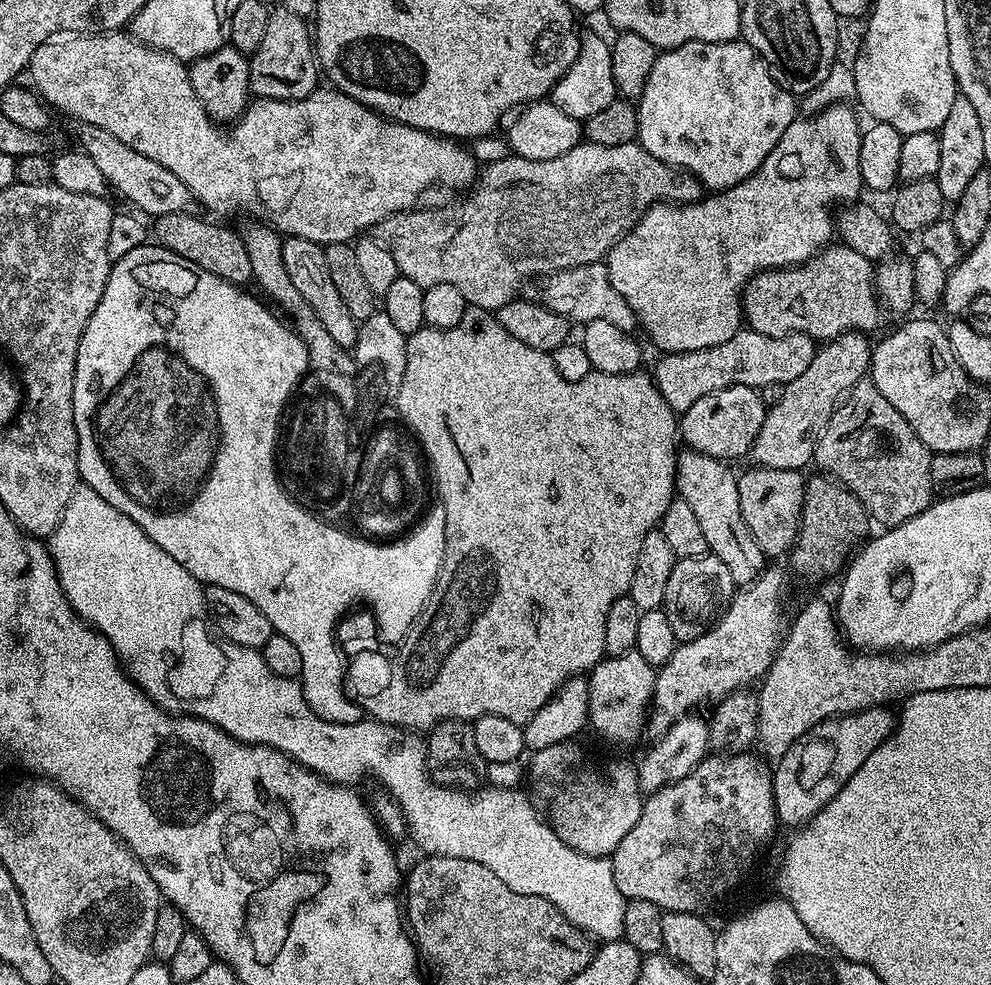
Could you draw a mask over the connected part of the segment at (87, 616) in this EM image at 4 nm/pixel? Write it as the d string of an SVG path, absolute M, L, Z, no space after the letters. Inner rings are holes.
M76 487L62 514L60 525L52 531L50 551L56 562L56 574L60 578L64 597L70 606L85 624L92 625L111 642L124 671L159 708L216 724L243 744L266 744L276 748L328 782L348 784L351 776L369 772L389 788L391 798L399 804L404 814L407 835L412 836L421 853L478 862L486 866L486 870L494 870L494 874L498 874L510 890L518 894L534 894L554 902L554 906L558 906L560 913L575 928L583 928L589 937L597 941L607 942L623 937L622 918L626 918L626 901L618 890L618 882L614 882L611 859L587 856L566 846L551 823L545 822L542 816L540 821L536 813L537 805L532 805L527 794L516 788L484 786L479 790L461 790L437 784L428 773L425 741L403 732L408 731L403 727L381 724L375 718L360 720L357 724L340 724L339 719L324 720L314 714L306 702L299 679L278 678L278 674L266 666L263 655L257 649L223 644L217 639L210 627L208 603L204 600L204 588L200 581L190 574L190 570L186 570L186 566L182 566L182 562L174 562L174 558L159 548L134 521L126 518L122 510L114 510L110 502L94 494L92 488Z

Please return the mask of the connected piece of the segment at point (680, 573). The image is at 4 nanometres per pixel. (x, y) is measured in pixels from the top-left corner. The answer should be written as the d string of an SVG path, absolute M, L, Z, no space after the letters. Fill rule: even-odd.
M709 554L677 560L674 570L670 570L670 582L666 582L666 598L662 605L666 618L670 618L676 641L693 640L706 634L727 610L737 588L734 578L730 578L730 570L726 570L717 556Z

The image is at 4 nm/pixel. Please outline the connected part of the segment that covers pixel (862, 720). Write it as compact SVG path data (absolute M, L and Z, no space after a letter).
M877 706L875 708L865 708L863 712L854 712L847 716L838 716L831 720L824 720L821 724L816 724L797 743L786 750L786 754L780 760L775 761L772 772L772 789L774 790L774 800L776 802L776 818L781 825L796 824L792 826L802 826L812 820L827 804L850 782L850 778L860 769L862 762L874 754L874 750L892 733L896 726L897 717L893 709L888 706Z

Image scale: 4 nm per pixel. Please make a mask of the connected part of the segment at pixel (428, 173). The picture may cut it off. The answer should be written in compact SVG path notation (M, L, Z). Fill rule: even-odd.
M124 30L99 34L68 34L63 38L47 40L45 44L38 46L38 50L34 50L34 58L30 65L31 72L33 80L31 83L45 104L51 106L55 111L57 108L58 111L74 117L74 120L100 126L102 130L114 134L119 141L126 143L131 149L138 150L140 154L146 154L147 157L156 158L160 165L166 166L168 170L173 171L182 182L187 184L191 193L196 196L197 201L203 207L205 204L212 212L224 212L227 208L232 207L241 208L244 212L252 212L248 214L256 218L263 217L262 214L265 212L268 215L265 216L267 223L285 237L310 238L310 242L321 246L347 244L355 241L358 234L364 234L375 229L376 225L381 224L387 216L392 216L395 212L415 209L423 201L420 199L427 192L434 191L435 188L445 188L448 192L454 191L455 188L468 190L478 180L477 160L467 147L461 146L455 139L424 132L421 128L411 128L409 124L391 122L383 118L380 113L373 112L366 105L359 104L357 100L350 98L346 93L335 90L327 90L328 92L317 90L301 100L253 99L244 115L231 125L230 131L232 133L228 133L228 130L209 118L202 102L196 97L194 86L190 86L185 61L174 58L168 52L163 52L157 48L148 48L141 40L136 39L135 36Z

